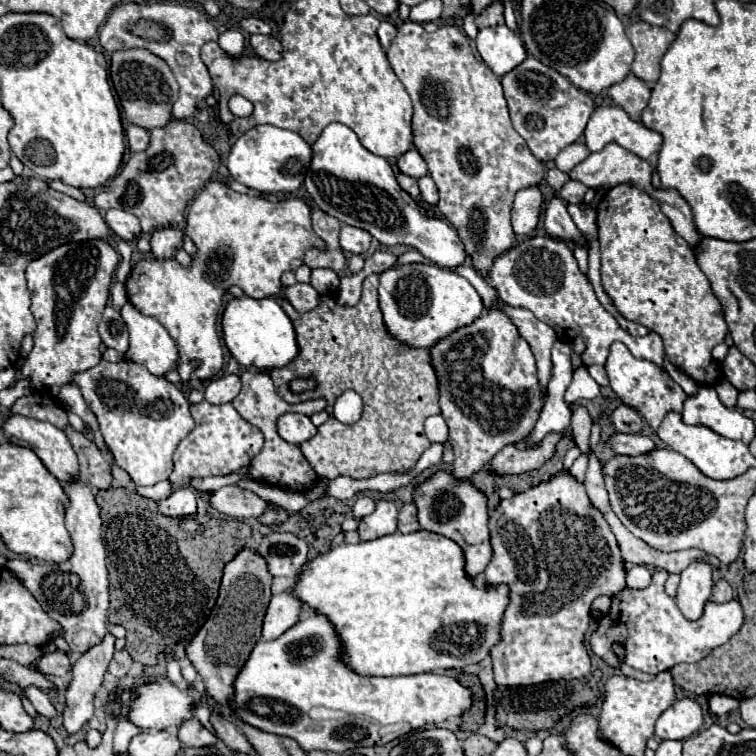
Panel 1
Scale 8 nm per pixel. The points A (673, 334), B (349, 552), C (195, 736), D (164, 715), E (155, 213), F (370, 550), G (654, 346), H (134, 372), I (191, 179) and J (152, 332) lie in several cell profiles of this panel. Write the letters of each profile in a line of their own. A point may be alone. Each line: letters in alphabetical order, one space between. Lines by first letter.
A
B F
C
D
E I
G
H
J

